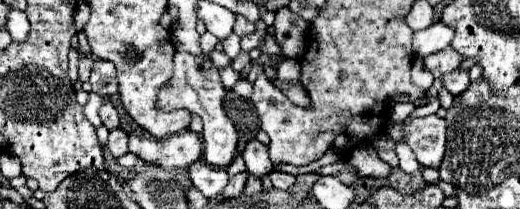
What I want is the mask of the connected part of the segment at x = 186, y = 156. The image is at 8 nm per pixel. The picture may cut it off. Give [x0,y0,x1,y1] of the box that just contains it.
[129,130,201,168]

